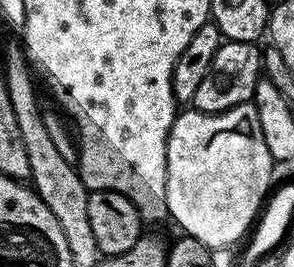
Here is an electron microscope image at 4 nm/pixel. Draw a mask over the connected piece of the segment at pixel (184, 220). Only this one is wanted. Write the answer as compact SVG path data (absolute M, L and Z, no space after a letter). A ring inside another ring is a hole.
M255 102L243 103L234 109L223 111L222 113L214 113L213 115L202 113L195 109L181 110L177 114L174 125L170 129L168 144L166 145L166 205L168 206L171 222L176 222L184 230L181 232L187 238L202 241L202 245L206 245L209 249L231 248L244 234L245 238L249 234L253 224L257 222L258 216L262 211L262 204L265 202L266 196L273 186L272 167L274 168L274 160L270 149L266 149L266 137L262 137L262 121L258 121L258 109L256 108Z

